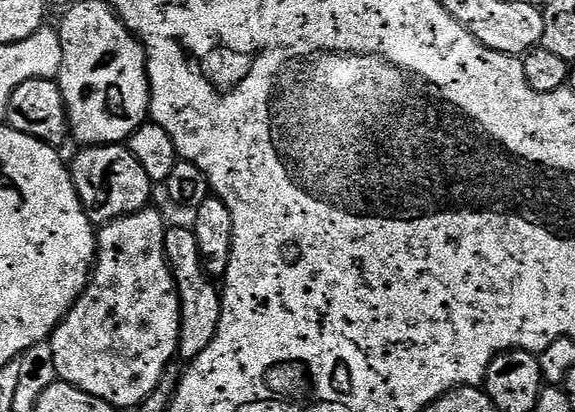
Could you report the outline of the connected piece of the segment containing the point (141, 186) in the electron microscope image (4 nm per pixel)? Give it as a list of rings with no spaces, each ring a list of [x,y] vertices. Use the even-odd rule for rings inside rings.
[[[124,143],[94,144],[82,147],[80,151],[73,164],[71,160],[71,175],[83,210],[94,226],[107,225],[150,207],[154,182],[147,178],[147,170],[139,166],[139,158],[135,158]]]

